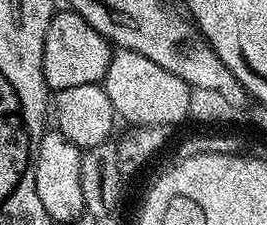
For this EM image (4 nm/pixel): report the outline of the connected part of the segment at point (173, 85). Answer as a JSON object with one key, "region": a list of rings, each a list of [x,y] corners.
{"region":[[[122,49],[114,52],[111,63],[107,67],[107,75],[103,82],[107,91],[107,99],[111,99],[113,112],[130,126],[134,125],[168,125],[176,127],[181,120],[189,117],[189,94],[187,83],[179,79],[179,75],[171,75],[171,71],[163,71],[159,63],[151,63],[147,55],[139,55],[135,51]]]}

